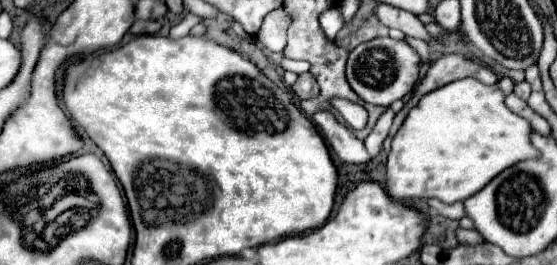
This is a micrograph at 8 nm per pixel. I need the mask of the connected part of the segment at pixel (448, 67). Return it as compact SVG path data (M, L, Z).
M446 54L446 56L438 58L436 62L432 62L430 68L426 70L426 76L416 84L416 88L412 92L412 98L408 100L408 104L404 104L404 110L400 114L396 114L394 124L392 124L392 132L386 138L386 142L384 142L384 150L388 152L388 142L394 136L394 132L398 130L400 122L404 120L404 116L406 116L404 112L408 108L412 108L424 94L428 94L428 92L432 92L432 90L436 90L440 86L446 86L446 84L450 84L454 80L468 78L468 76L470 78L476 78L476 80L480 80L484 84L496 84L498 82L496 74L490 68L486 68L484 64L472 62L472 60L468 60L468 58L460 56L460 54Z

